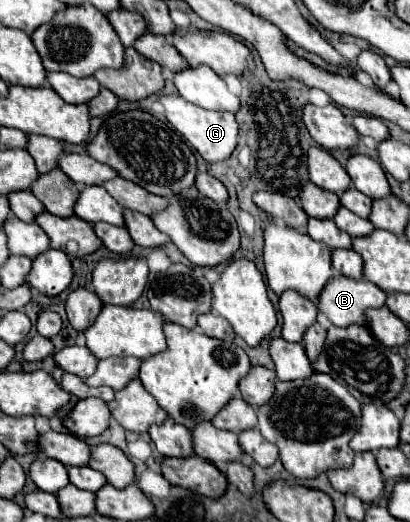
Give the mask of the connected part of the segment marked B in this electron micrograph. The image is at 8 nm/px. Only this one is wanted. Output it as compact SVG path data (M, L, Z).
M335 275L327 281L327 287L323 287L315 305L337 327L347 327L353 323L365 325L365 309L383 307L385 293L365 279Z

